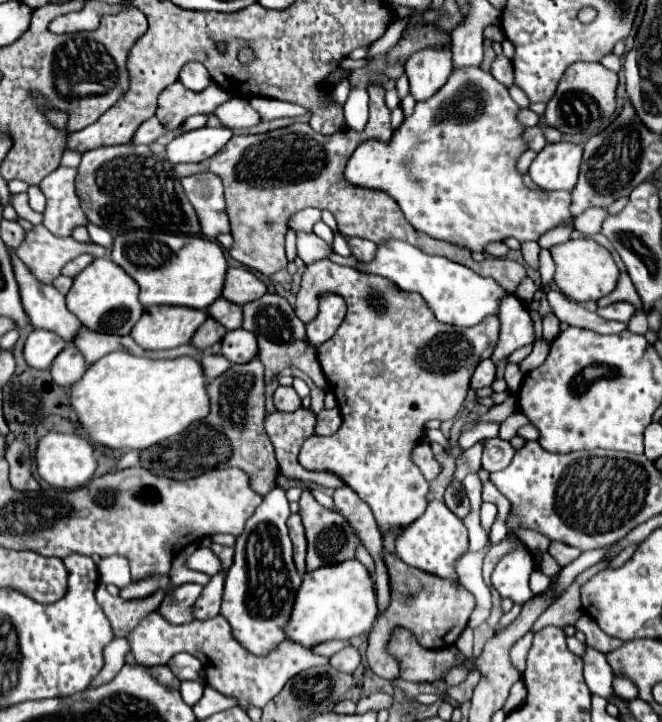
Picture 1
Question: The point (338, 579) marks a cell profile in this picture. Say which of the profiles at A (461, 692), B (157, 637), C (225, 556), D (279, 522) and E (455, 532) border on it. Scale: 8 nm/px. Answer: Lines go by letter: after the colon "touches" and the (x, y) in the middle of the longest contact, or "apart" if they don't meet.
A: apart
B: touches (299, 643)
C: apart
D: touches (292, 608)
E: apart

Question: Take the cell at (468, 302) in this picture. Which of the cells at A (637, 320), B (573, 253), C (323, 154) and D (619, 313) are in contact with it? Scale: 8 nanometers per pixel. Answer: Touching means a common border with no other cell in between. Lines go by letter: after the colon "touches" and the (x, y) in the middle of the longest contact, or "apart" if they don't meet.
A: apart
B: apart
C: touches (448, 259)
D: apart

